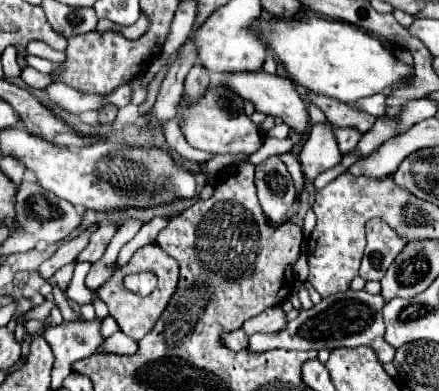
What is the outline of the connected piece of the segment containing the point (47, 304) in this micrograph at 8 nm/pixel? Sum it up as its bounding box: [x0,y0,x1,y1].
[17,301,57,325]

